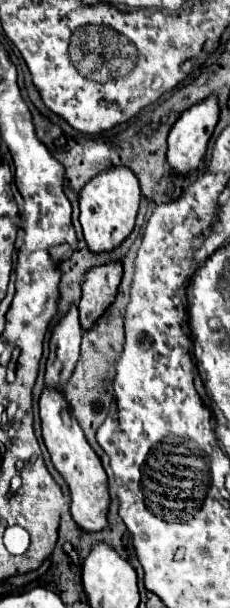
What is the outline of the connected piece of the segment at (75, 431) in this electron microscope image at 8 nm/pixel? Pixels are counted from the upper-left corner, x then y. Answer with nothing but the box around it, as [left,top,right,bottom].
[39,387,109,531]

